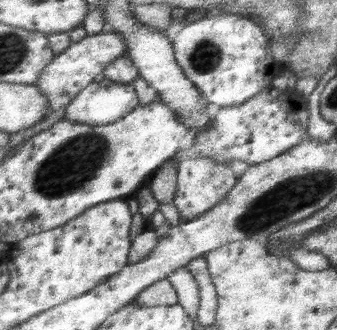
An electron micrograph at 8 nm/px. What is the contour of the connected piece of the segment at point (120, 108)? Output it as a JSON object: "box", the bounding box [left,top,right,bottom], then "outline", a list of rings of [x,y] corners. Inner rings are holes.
{"box":[64,77,139,127],"outline":[[[105,77],[102,82],[93,82],[70,103],[64,119],[97,127],[118,122],[139,105],[133,82],[122,84]]]}

